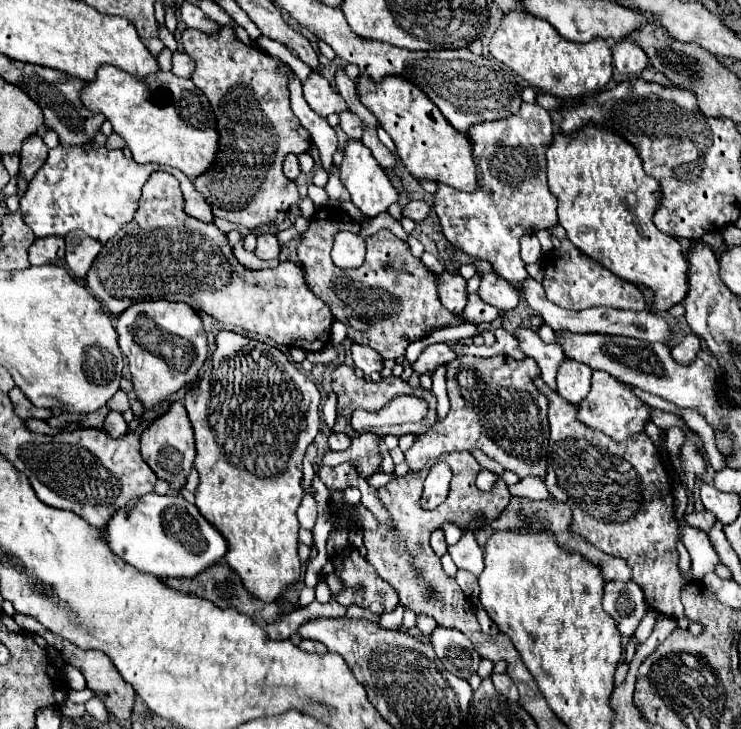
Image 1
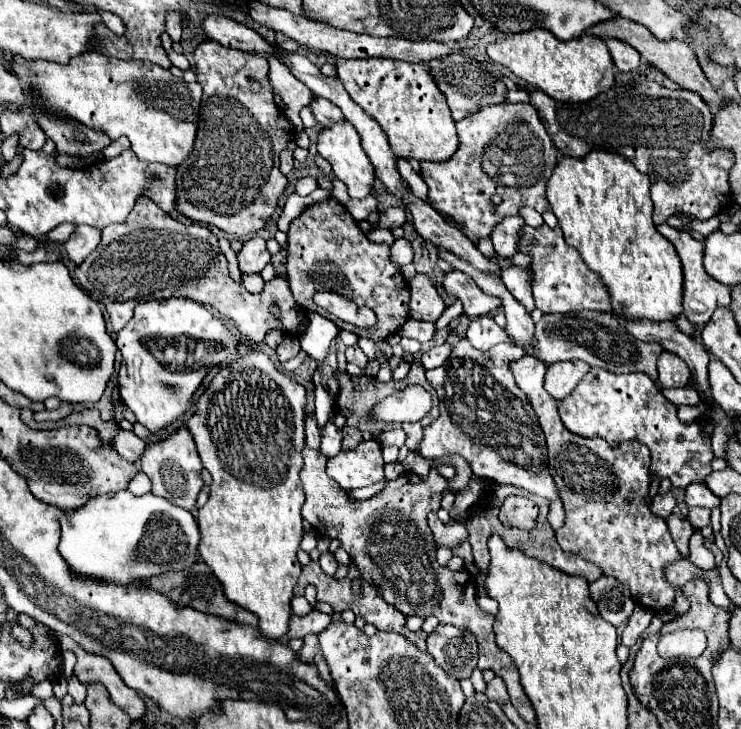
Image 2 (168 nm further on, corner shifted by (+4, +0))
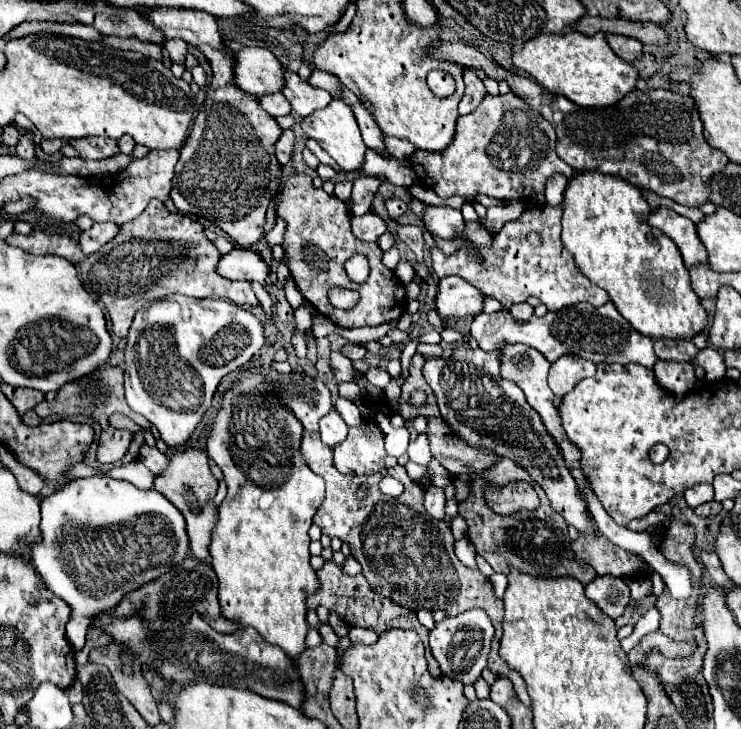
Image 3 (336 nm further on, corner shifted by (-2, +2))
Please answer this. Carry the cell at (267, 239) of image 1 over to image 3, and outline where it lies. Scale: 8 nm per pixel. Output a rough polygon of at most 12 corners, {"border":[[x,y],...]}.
{"border":[[255,249],[223,255],[217,273],[231,281],[269,277],[269,265]]}

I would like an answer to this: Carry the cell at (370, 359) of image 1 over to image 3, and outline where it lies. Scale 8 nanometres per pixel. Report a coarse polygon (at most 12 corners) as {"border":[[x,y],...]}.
{"border":[[347,343],[341,351],[351,361],[365,359],[363,345]]}

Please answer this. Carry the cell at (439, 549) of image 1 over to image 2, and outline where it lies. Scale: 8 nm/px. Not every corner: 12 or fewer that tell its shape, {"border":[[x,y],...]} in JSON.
{"border":[[435,511],[429,527],[437,545],[447,545],[453,555],[473,559],[465,525],[443,525]]}

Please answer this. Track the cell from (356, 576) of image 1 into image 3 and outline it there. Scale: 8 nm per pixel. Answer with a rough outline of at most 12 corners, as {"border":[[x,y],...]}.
{"border":[[333,561],[317,571],[307,607],[335,609],[351,627],[377,633],[413,629],[425,643],[433,677],[441,675],[415,613],[347,577]]}

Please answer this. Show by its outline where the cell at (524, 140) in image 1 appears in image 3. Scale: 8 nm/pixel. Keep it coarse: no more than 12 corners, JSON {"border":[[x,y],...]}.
{"border":[[515,93],[415,151],[439,197],[531,199],[573,175],[555,129]]}

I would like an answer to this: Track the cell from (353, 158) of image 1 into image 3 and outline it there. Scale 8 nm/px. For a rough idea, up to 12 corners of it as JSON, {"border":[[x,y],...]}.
{"border":[[339,99],[301,127],[347,173],[365,163],[353,111]]}

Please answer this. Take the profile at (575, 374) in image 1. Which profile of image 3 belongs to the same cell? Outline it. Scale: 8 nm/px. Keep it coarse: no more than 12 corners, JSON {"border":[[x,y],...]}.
{"border":[[563,355],[551,365],[549,387],[567,395],[595,375],[595,363]]}

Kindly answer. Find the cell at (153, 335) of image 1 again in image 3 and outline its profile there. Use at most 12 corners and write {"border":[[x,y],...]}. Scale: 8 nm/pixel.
{"border":[[169,295],[125,347],[129,407],[183,445],[265,343],[223,299]]}

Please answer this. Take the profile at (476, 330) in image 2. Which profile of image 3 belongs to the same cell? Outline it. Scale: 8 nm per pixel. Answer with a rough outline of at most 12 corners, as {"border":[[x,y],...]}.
{"border":[[609,301],[579,303],[515,321],[507,309],[479,313],[471,337],[483,351],[535,347],[555,363],[653,369],[653,339]]}

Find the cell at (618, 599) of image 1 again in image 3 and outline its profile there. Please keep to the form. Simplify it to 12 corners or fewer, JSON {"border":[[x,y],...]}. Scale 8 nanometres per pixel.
{"border":[[595,577],[585,595],[613,619],[631,601],[619,577]]}

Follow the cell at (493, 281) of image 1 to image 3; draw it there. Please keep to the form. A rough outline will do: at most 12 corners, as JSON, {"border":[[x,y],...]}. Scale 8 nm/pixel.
{"border":[[449,275],[439,281],[437,311],[447,317],[479,315],[485,295]]}

